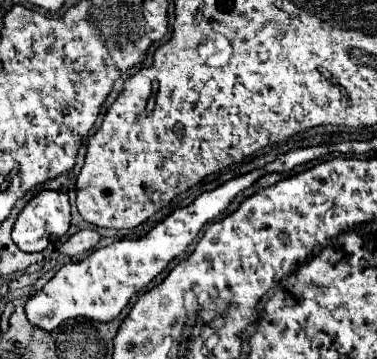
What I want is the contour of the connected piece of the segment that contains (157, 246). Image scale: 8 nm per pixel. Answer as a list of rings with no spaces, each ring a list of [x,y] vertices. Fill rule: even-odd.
[[[341,141],[322,143],[317,146],[311,146],[311,148],[291,150],[291,152],[283,154],[283,156],[279,156],[275,162],[267,164],[265,168],[259,168],[255,172],[249,172],[249,174],[243,174],[239,178],[233,178],[233,180],[225,182],[223,186],[219,186],[219,188],[215,188],[211,192],[201,194],[189,206],[179,208],[173,214],[169,214],[147,236],[143,236],[139,240],[119,240],[119,242],[113,242],[113,244],[109,244],[105,248],[93,250],[81,262],[65,264],[43,286],[43,290],[39,290],[35,296],[29,298],[29,302],[25,304],[27,318],[35,326],[39,326],[43,330],[55,330],[63,320],[69,320],[69,318],[93,318],[93,320],[101,320],[101,322],[109,322],[109,320],[117,318],[119,312],[131,300],[131,296],[137,294],[139,290],[143,290],[157,274],[161,274],[171,260],[175,260],[177,256],[185,254],[185,250],[195,240],[195,236],[199,234],[199,230],[207,222],[215,222],[227,210],[227,206],[231,204],[231,200],[239,192],[243,192],[249,186],[253,186],[265,174],[293,170],[299,164],[324,158],[327,154],[331,154],[331,152],[353,153],[353,147],[350,141]]]

